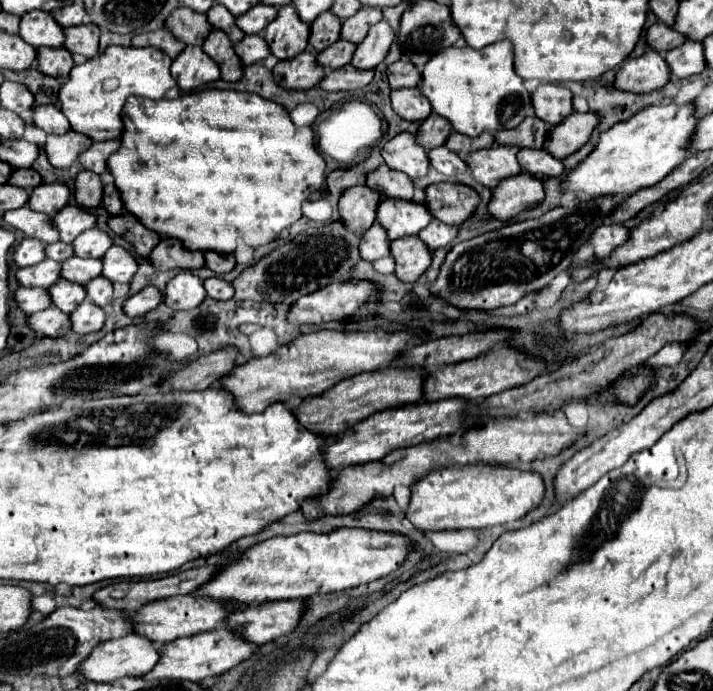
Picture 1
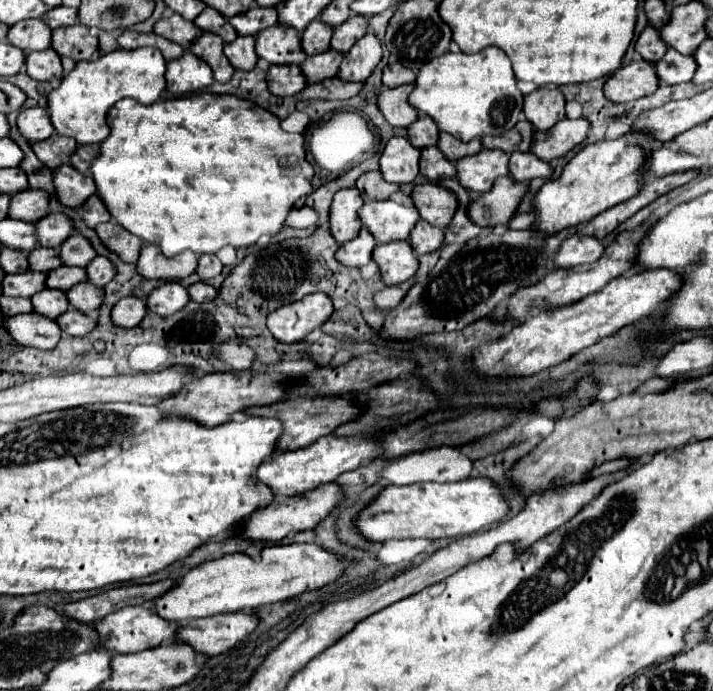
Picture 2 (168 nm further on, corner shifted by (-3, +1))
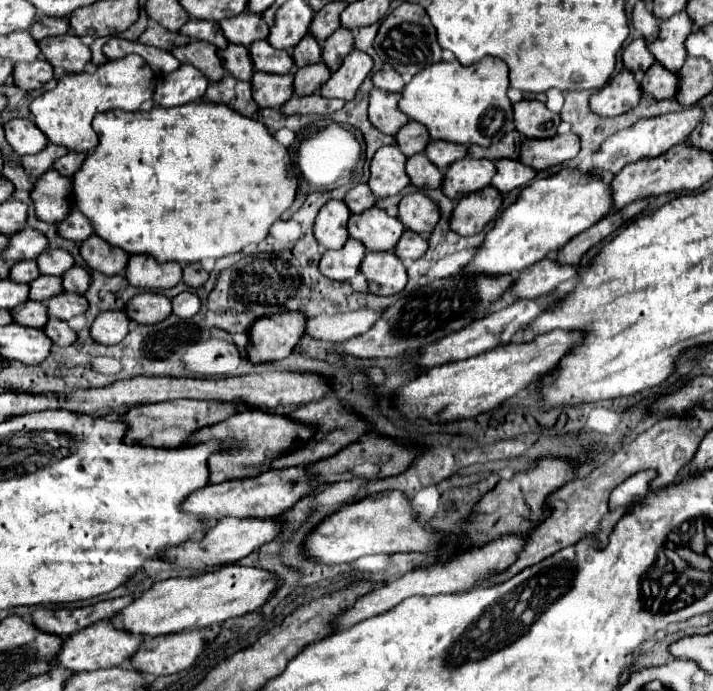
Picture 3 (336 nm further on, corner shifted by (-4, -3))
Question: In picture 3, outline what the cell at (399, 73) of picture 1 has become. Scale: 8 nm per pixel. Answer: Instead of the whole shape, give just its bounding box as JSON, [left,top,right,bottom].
[372,67,404,93]

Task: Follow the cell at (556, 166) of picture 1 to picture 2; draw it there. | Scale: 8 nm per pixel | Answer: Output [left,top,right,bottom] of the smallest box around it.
[509,151,553,181]

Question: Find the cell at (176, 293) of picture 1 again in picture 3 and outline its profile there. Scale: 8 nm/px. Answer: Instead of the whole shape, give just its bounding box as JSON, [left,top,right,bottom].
[124,293,170,325]

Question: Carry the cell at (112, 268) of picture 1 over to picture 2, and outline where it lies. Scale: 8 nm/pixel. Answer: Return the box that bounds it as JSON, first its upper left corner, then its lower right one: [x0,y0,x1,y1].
[87,257,117,287]

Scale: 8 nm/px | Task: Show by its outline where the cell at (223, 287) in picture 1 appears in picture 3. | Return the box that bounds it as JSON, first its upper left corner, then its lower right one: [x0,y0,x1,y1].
[172,291,200,319]

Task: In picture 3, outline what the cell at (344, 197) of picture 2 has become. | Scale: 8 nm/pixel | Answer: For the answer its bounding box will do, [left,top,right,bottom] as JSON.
[314,201,350,249]

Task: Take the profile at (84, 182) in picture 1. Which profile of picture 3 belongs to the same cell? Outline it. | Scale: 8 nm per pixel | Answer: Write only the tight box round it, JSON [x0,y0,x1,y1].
[30,171,70,223]

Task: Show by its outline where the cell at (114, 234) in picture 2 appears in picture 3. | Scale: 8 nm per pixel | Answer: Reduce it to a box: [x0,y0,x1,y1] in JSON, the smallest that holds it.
[80,235,128,277]

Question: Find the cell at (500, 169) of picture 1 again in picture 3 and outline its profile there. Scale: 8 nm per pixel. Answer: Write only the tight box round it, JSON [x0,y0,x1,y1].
[442,157,496,201]

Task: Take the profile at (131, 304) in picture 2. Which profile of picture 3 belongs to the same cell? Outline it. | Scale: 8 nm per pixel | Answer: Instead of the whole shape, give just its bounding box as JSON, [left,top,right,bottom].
[90,311,130,345]

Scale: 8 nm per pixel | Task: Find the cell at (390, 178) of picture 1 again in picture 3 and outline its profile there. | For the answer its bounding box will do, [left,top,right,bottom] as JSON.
[344,183,376,213]

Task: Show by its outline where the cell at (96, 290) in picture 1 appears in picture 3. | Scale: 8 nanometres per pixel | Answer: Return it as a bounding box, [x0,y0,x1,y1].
[46,293,88,321]

